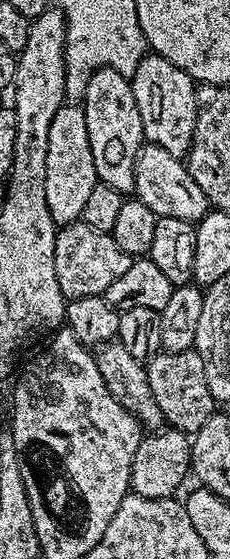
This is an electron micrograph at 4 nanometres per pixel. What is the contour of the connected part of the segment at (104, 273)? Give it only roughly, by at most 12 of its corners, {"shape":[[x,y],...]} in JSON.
{"shape":[[83,220],[56,231],[65,299],[103,296],[133,255]]}

